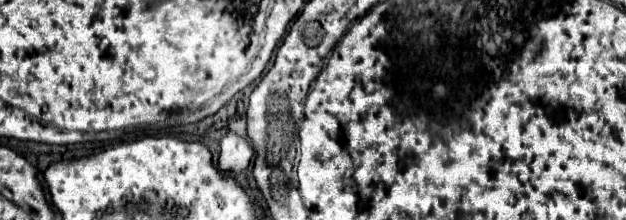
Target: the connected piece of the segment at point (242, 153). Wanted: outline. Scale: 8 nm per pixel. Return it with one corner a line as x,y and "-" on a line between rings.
226,134
220,142
220,158
218,168
222,172
244,172
250,164
252,148
246,140
238,138
236,134

